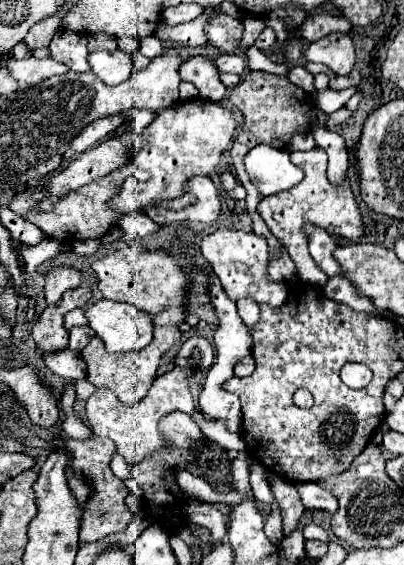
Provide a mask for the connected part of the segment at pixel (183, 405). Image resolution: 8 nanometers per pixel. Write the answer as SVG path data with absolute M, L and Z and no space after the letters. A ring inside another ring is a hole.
M192 336L188 338L188 342L182 346L182 354L178 352L176 356L176 366L168 372L164 372L162 376L158 376L150 388L150 392L146 394L146 398L136 404L134 408L122 404L118 400L118 396L114 396L114 392L110 392L110 388L98 388L86 402L86 416L88 416L88 424L94 430L96 436L104 436L114 440L118 454L122 454L130 466L142 462L148 454L152 452L162 452L162 450L170 450L170 442L164 438L164 434L160 434L158 430L158 422L160 418L164 418L166 414L180 410L186 412L194 418L194 422L202 428L202 434L216 442L218 446L222 446L228 452L246 452L246 442L242 440L242 436L232 434L228 430L228 426L224 424L224 420L214 420L202 414L198 400L194 396L194 370L190 366L194 366L200 374L204 374L214 362L214 350L210 346L210 342L206 342L200 336Z

